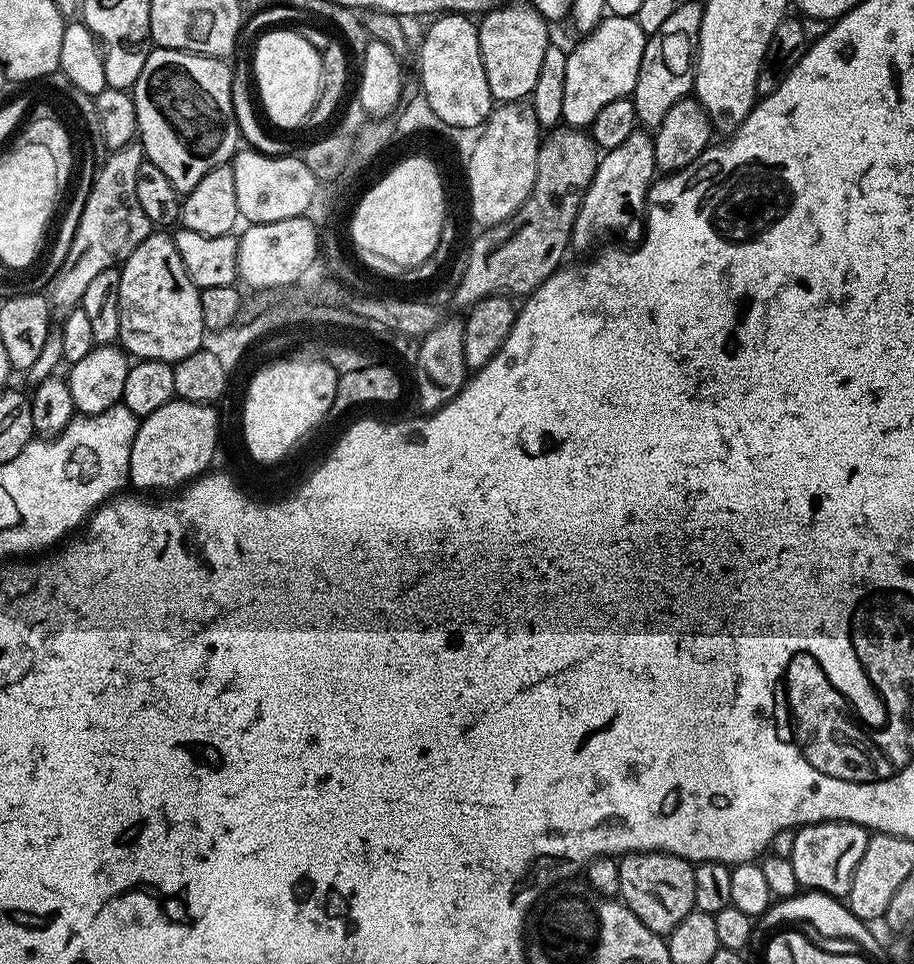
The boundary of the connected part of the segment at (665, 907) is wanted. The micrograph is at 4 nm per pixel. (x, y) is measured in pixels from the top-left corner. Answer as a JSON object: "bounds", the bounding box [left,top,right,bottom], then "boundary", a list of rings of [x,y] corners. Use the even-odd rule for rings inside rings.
{"bounds":[618,852,696,937],"boundary":[[[629,852],[618,860],[620,866],[620,891],[619,899],[631,912],[638,914],[654,934],[667,937],[669,932],[686,918],[696,907],[694,902],[694,874],[695,867],[691,860],[683,860],[669,852]]]}

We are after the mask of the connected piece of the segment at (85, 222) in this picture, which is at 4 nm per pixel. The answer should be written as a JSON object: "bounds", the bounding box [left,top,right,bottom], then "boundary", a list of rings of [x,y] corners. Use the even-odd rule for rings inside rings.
{"bounds":[50,139,154,314],"boundary":[[[139,139],[132,140],[125,146],[105,155],[104,165],[95,169],[92,178],[92,189],[84,203],[82,218],[78,222],[78,230],[74,234],[74,242],[70,242],[70,254],[66,254],[66,262],[62,262],[60,272],[50,285],[50,303],[57,313],[67,314],[79,305],[82,294],[86,294],[86,286],[90,286],[90,281],[102,274],[102,270],[110,270],[123,264],[124,259],[138,246],[145,238],[154,231],[154,225],[150,218],[142,211],[142,206],[138,202],[138,170],[146,162],[144,147]]]}

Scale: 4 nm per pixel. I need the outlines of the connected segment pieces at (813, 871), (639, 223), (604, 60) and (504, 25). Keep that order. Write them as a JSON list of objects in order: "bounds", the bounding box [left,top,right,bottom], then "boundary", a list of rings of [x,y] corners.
[{"bounds":[791,820,869,898],"boundary":[[[831,820],[804,825],[794,838],[791,858],[794,875],[798,877],[801,889],[825,892],[837,898],[847,897],[854,870],[858,870],[858,862],[862,854],[866,854],[869,835],[867,828],[854,822]]]},{"bounds":[571,131,657,252],"boundary":[[[634,131],[624,142],[614,146],[614,150],[604,152],[599,157],[594,178],[582,198],[576,221],[572,224],[571,247],[580,252],[587,248],[599,249],[612,242],[607,240],[615,236],[632,242],[639,241],[646,227],[648,189],[652,187],[657,172],[654,139],[647,131]]]},{"bounds":[562,14,649,129],"boundary":[[[608,14],[593,32],[570,48],[566,58],[566,91],[562,97],[563,123],[567,127],[587,129],[602,106],[631,97],[648,38],[649,33],[638,26],[635,18]]]},{"bounds":[478,3,550,102],"boundary":[[[501,3],[499,8],[485,12],[478,20],[478,46],[482,54],[482,66],[486,70],[486,82],[490,82],[490,94],[496,102],[520,102],[531,97],[534,82],[538,82],[538,70],[542,57],[550,43],[549,21],[540,15],[531,3]]]}]

